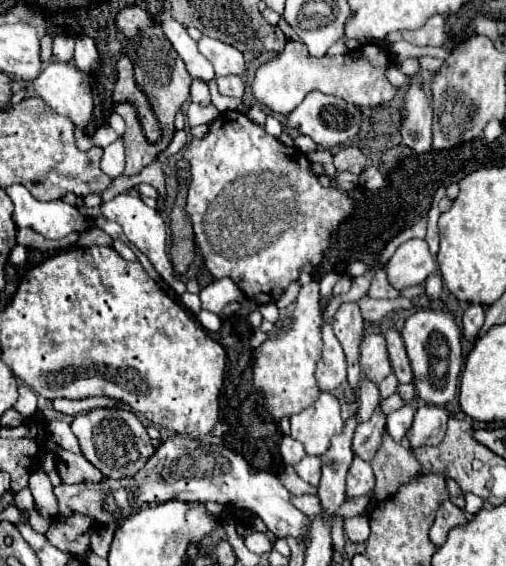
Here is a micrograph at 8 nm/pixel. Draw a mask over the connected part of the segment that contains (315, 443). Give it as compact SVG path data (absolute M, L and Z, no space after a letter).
M323 391L317 401L291 417L291 435L301 441L309 455L323 455L331 437L343 431L341 407L333 393Z

